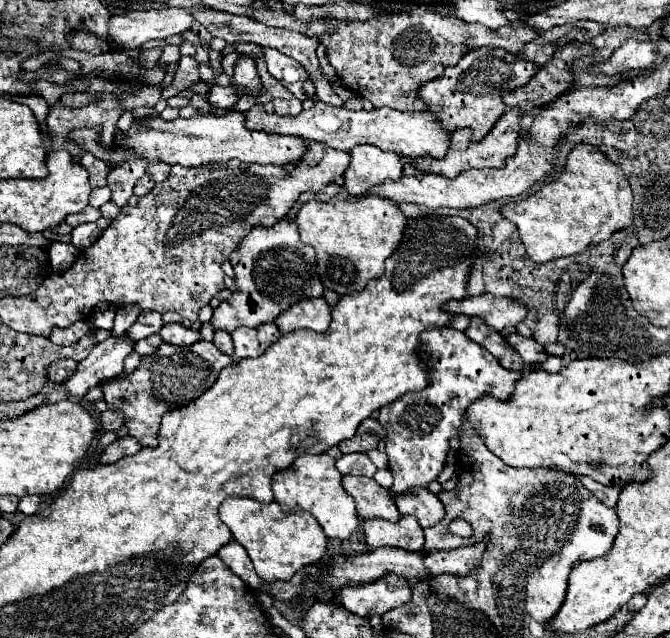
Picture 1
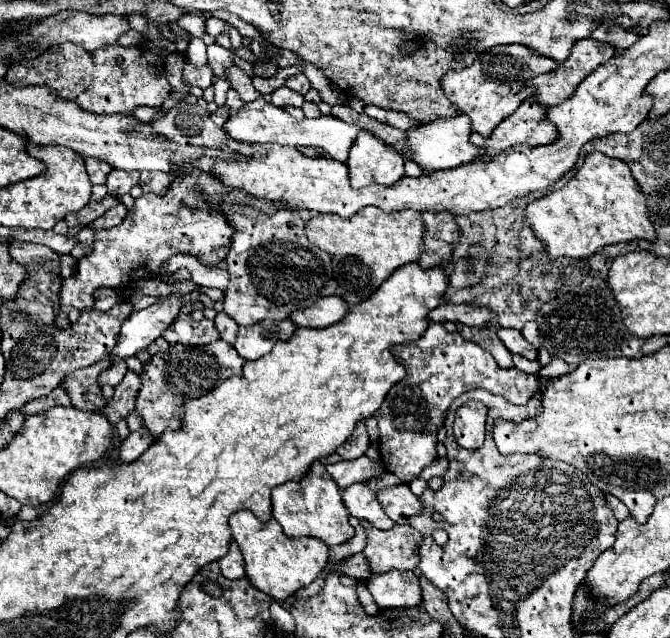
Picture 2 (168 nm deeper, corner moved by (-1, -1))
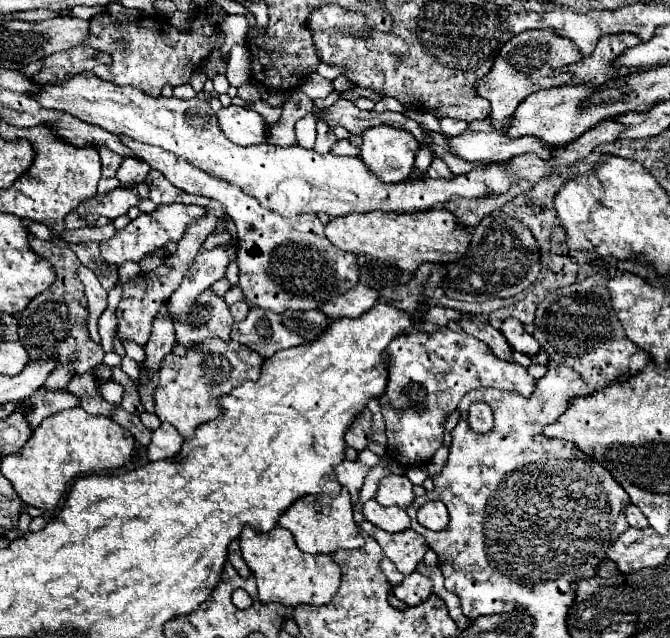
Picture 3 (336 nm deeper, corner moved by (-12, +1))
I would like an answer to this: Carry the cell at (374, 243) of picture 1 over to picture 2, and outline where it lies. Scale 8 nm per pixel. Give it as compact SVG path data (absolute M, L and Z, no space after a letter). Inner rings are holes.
M367 206L351 218L317 214L305 222L305 234L309 242L331 256L335 278L339 278L339 284L347 288L347 292L371 296L393 274L395 268L419 258L423 222L417 210L383 212L377 206Z

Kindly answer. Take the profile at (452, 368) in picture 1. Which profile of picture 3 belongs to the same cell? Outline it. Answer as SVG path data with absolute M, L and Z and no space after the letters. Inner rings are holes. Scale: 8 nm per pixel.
M440 328L432 334L410 330L402 336L396 336L388 344L384 358L388 360L388 384L384 396L380 396L380 408L388 436L386 456L402 466L420 466L432 458L432 454L442 446L446 418L456 410L466 392L480 386L494 386L500 390L516 390L522 396L530 396L534 388L534 378L524 368L492 356L492 352L488 352L488 346L474 336L468 336L466 332L452 332L448 328Z

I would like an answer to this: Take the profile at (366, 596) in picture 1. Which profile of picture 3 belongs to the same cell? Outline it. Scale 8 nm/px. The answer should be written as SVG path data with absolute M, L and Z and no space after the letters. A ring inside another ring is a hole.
M412 572L404 578L400 586L392 588L392 594L406 606L418 606L432 594L432 580L418 572Z

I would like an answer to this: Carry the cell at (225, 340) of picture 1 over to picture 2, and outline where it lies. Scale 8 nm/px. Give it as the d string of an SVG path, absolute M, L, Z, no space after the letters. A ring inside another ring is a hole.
M219 312L219 314L217 314L215 326L217 326L219 334L221 334L221 340L225 340L225 342L229 342L229 344L235 342L235 336L237 336L237 328L239 328L239 326L237 326L233 320L229 320L225 312Z

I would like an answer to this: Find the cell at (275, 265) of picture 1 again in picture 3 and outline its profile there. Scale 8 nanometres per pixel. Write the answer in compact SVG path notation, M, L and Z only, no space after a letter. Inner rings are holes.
M118 136L120 142L134 154L134 158L144 160L150 168L164 174L170 184L176 188L206 196L222 202L226 206L226 214L234 220L238 228L240 248L236 264L240 268L240 288L244 298L254 308L264 308L272 312L292 310L312 310L320 308L334 296L350 290L358 278L360 268L356 256L352 252L340 250L324 236L324 224L316 214L300 214L296 218L284 218L274 210L266 210L254 196L244 194L238 186L226 182L224 178L210 176L208 172L192 166L188 160L164 152L162 148L140 144L128 136Z

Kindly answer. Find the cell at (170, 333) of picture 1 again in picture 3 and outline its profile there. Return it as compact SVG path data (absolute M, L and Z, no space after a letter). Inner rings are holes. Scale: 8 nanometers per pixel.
M204 290L192 312L174 318L176 342L192 348L202 344L206 338L230 340L232 324L234 318L224 298L216 296L212 290Z

